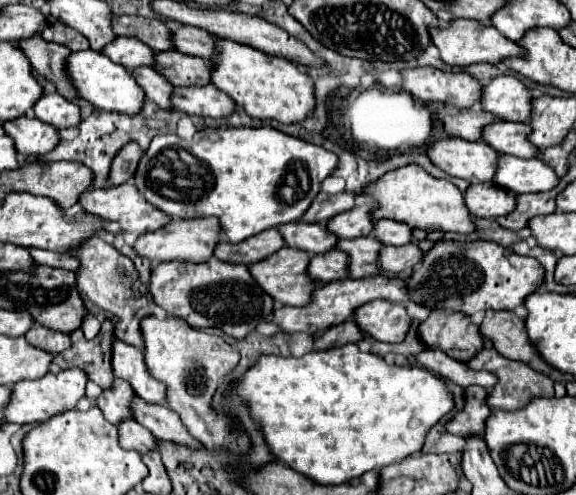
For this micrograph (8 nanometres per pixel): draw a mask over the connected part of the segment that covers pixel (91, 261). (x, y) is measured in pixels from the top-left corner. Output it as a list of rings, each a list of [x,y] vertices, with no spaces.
[[[88,237],[88,241],[82,241],[74,251],[70,251],[72,257],[80,261],[80,267],[76,271],[76,287],[82,295],[84,307],[96,315],[98,319],[108,319],[116,325],[116,337],[124,343],[130,343],[138,349],[142,349],[142,333],[140,333],[140,321],[142,317],[150,315],[146,295],[138,291],[138,273],[134,269],[134,263],[118,253],[110,243],[102,241],[100,237]]]

